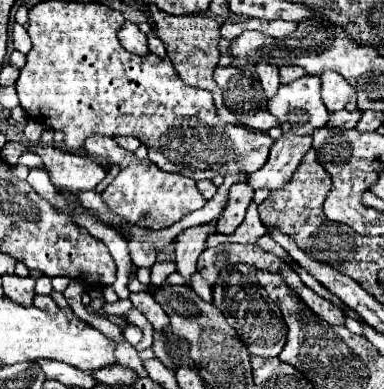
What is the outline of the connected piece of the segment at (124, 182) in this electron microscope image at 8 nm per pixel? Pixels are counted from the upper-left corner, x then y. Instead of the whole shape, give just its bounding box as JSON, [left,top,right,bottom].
[84,135,206,229]

